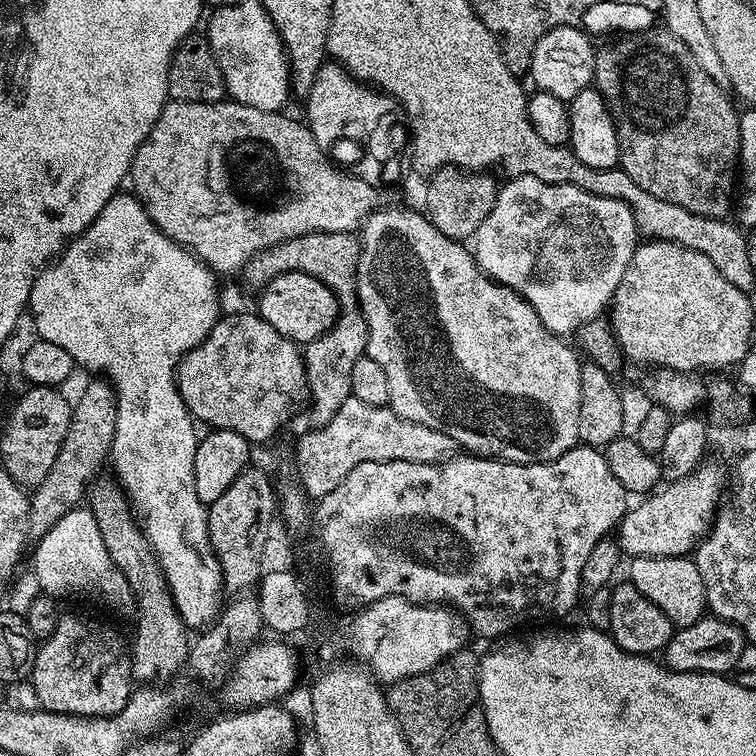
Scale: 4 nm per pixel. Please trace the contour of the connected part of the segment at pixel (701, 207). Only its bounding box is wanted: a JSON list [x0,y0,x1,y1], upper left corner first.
[592,31,740,220]

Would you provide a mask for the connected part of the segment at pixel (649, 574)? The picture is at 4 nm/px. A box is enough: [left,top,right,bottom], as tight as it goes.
[627,556,706,628]

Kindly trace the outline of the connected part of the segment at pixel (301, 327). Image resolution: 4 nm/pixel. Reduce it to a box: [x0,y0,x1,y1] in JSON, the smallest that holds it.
[258,272,338,345]

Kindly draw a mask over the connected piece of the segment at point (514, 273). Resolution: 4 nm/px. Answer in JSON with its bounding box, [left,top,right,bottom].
[474,176,638,337]

